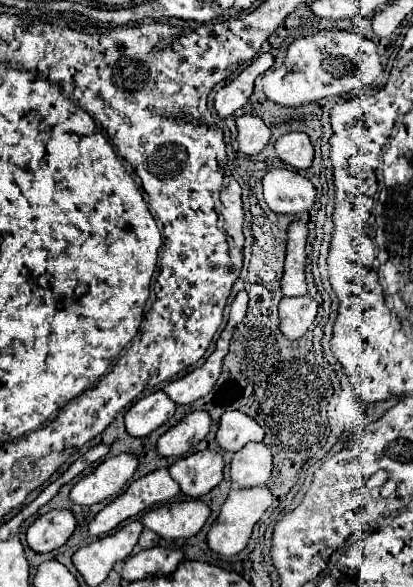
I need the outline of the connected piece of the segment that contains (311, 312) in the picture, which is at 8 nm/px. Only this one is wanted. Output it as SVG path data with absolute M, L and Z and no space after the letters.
M300 296L300 298L282 298L280 306L280 330L286 338L300 338L308 330L308 326L314 322L314 316L318 312L318 304L312 296Z

